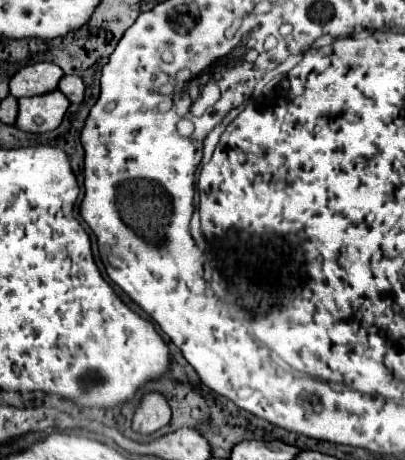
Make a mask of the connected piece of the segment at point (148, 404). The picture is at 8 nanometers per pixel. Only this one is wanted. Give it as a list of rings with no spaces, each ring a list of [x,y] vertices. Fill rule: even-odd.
[[[149,393],[143,397],[139,409],[133,417],[133,431],[141,435],[151,435],[165,427],[171,419],[171,409],[161,393]]]

